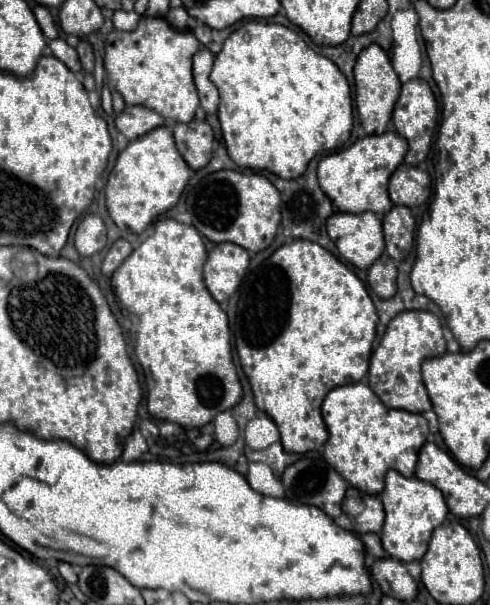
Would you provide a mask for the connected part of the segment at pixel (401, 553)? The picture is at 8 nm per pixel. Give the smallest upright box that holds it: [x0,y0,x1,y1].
[381,469,449,563]

